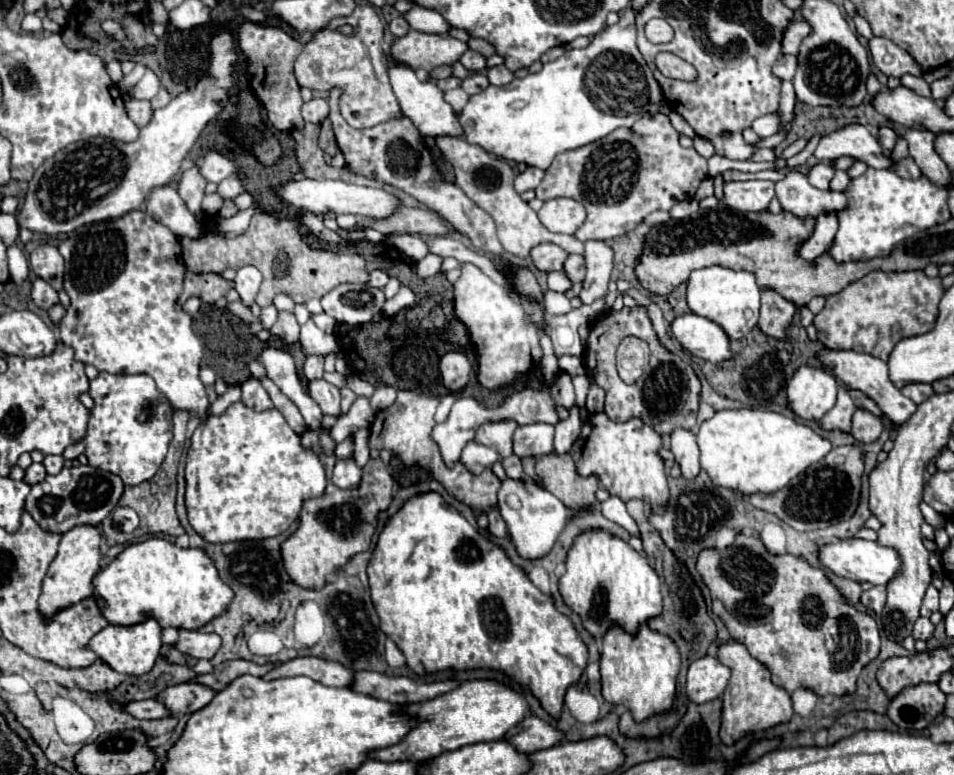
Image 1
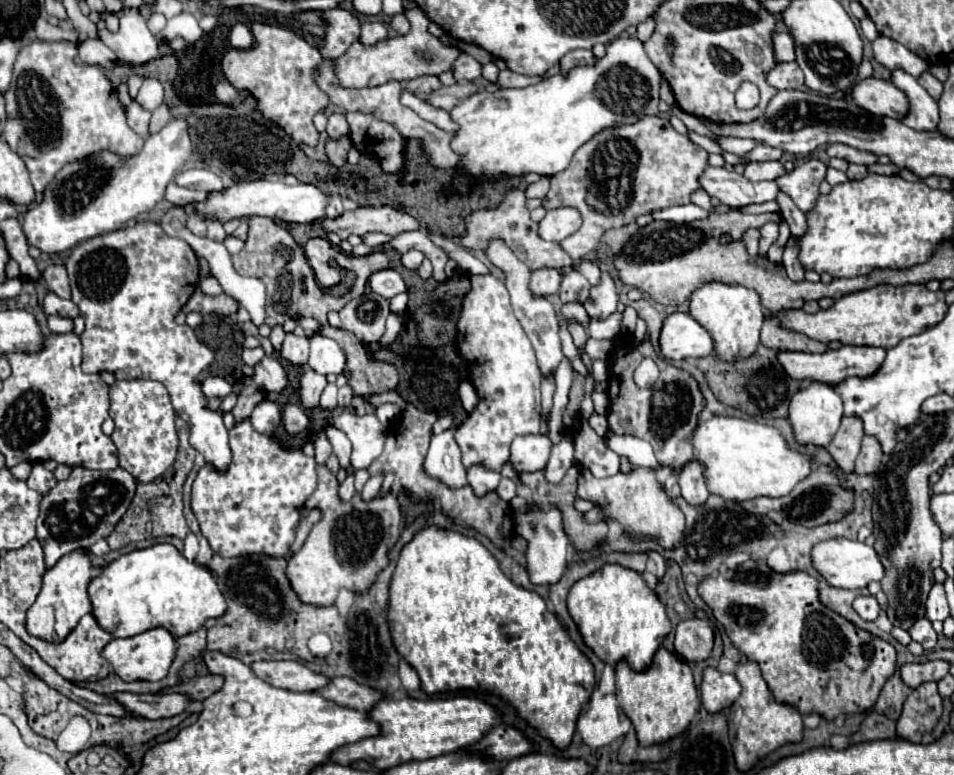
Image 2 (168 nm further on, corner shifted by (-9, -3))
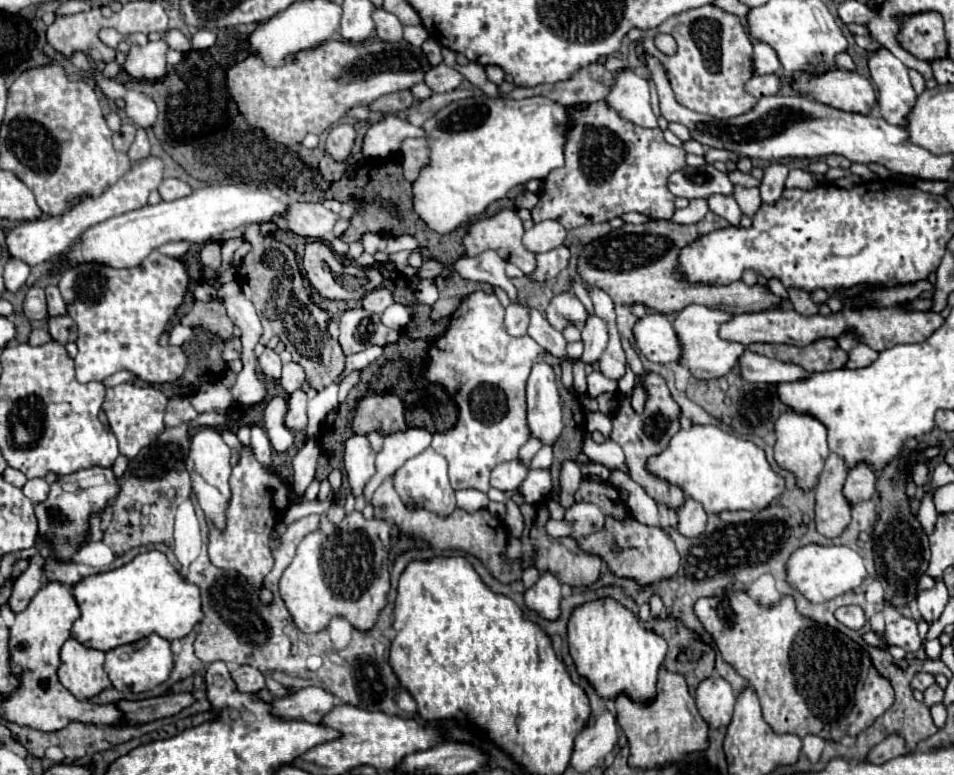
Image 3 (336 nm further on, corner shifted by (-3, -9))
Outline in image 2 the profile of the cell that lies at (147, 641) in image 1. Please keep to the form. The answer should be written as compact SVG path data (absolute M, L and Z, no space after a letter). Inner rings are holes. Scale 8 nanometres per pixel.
M156 627L134 637L112 639L104 647L102 655L122 681L160 681L168 675L168 669L176 657L176 641L172 651L172 633L166 631L164 627Z

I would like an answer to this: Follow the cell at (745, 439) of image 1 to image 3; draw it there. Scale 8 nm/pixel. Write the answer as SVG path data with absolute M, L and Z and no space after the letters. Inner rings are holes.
M692 425L690 429L680 429L670 439L668 449L648 461L648 469L656 477L682 487L684 495L700 501L706 513L722 513L722 511L736 511L736 509L760 511L768 507L774 499L778 499L784 491L784 477L772 471L770 463L766 461L766 453L754 441L730 433L726 429L720 429L718 425Z

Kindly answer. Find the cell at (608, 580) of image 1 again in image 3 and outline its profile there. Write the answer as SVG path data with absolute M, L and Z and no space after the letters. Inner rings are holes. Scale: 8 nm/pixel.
M602 597L592 603L584 603L584 607L576 607L572 611L572 619L568 621L568 643L570 643L570 655L576 663L576 669L580 675L584 675L602 697L616 697L618 693L626 693L634 701L650 701L656 695L656 673L662 665L662 659L666 655L666 641L664 637L656 635L654 631L640 625L640 619L626 609L622 603L618 603L612 597Z

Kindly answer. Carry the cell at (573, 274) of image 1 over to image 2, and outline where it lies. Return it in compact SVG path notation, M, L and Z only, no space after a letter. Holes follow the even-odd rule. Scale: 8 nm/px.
M572 269L562 277L558 295L560 295L562 303L570 303L570 301L584 303L588 299L588 291L590 291L590 285L588 285L586 277L582 277L580 271Z

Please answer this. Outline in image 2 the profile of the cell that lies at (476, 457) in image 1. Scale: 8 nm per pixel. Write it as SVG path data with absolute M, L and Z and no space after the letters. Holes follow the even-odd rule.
M474 465L468 469L468 485L472 487L476 497L484 497L490 491L496 491L500 483L500 473L490 473L490 469L482 469L482 465Z

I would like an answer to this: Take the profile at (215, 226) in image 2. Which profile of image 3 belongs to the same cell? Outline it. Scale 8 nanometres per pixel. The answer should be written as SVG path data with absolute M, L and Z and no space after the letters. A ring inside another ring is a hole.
M206 241L202 245L202 251L200 251L200 259L204 265L212 267L212 269L218 269L222 265L222 257L220 257L220 243L218 241Z

